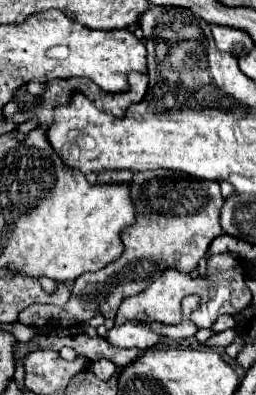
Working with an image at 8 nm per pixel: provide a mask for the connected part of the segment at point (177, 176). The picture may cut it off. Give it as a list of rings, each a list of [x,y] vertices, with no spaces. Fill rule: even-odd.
[[[139,171],[131,181],[131,201],[135,205],[135,223],[121,231],[123,255],[107,267],[83,273],[73,283],[71,299],[65,307],[33,305],[19,313],[19,323],[35,327],[73,327],[89,321],[97,313],[113,319],[121,301],[147,289],[165,269],[191,273],[205,257],[209,243],[223,235],[219,213],[223,197],[217,181],[203,181],[181,171]]]

